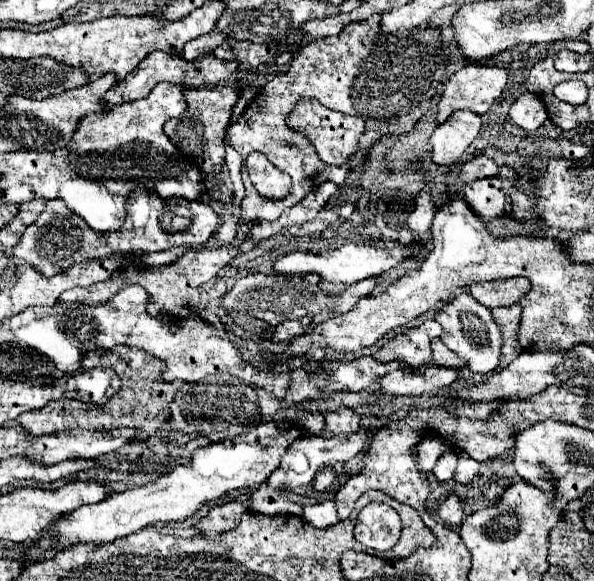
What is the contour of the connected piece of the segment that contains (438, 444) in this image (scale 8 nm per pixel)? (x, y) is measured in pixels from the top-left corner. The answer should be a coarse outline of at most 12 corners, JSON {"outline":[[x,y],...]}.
{"outline":[[440,438],[416,446],[418,468],[432,472],[438,456],[448,450]]}

